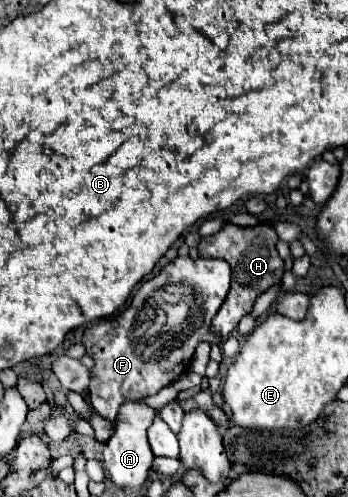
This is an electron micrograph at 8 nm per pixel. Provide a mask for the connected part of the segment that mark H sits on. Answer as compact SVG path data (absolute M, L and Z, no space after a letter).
M225 223L223 229L211 237L201 239L199 257L221 257L231 265L231 291L221 305L219 313L211 321L211 333L227 339L239 325L241 317L253 309L255 299L267 291L273 283L281 281L283 261L279 253L275 253L275 229L267 223L259 223L255 227L241 227L235 223Z

